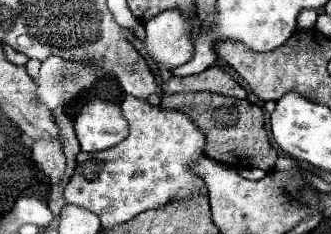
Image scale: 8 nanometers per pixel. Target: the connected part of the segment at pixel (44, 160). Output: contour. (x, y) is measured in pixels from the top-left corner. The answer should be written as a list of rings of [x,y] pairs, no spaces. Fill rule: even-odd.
[[[35,141],[33,145],[35,165],[49,177],[49,185],[55,187],[65,173],[65,155],[57,141]]]

